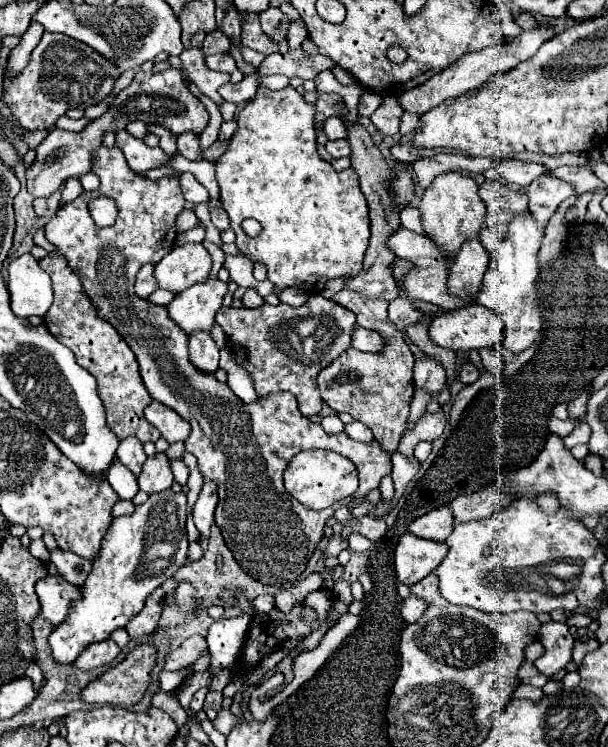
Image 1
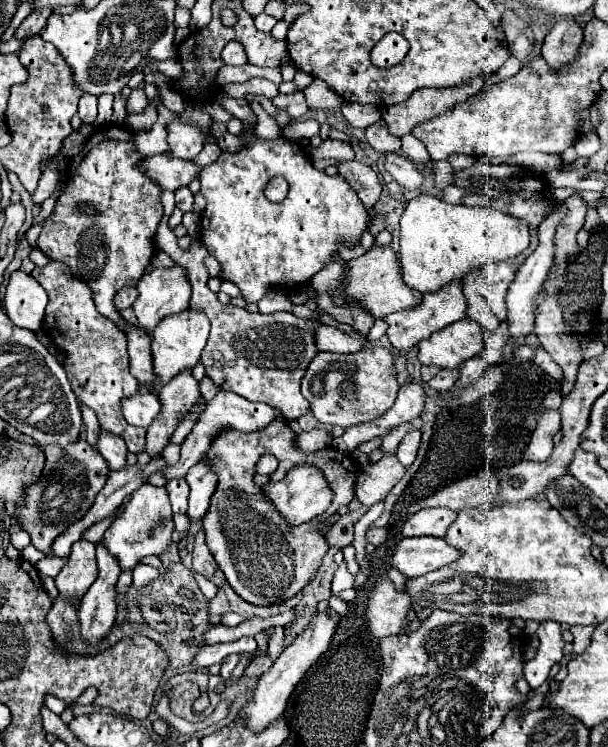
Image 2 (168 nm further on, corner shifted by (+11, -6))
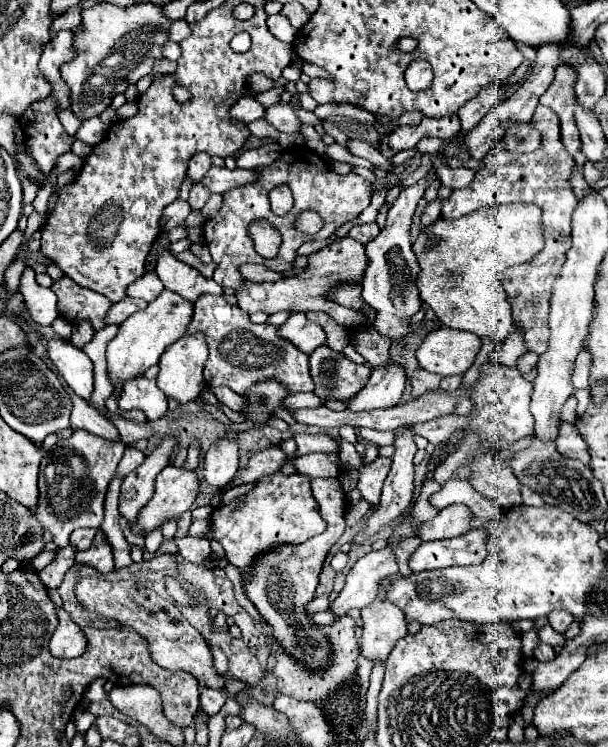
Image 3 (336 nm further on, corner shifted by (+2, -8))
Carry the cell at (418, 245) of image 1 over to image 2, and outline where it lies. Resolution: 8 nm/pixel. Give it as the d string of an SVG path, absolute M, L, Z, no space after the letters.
M380 245L380 247L372 247L370 251L366 251L362 257L352 259L350 261L350 269L346 271L346 277L342 281L342 285L338 287L340 291L340 299L334 299L336 305L344 305L346 297L354 297L356 301L368 301L372 299L372 309L370 313L376 319L382 319L388 313L396 313L396 311L410 311L414 307L418 307L422 303L422 293L416 289L410 289L404 279L402 279L402 265L398 261L396 251L392 249L392 245Z

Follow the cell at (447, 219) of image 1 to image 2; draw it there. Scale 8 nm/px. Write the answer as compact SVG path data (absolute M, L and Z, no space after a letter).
M418 195L406 203L400 219L400 263L408 287L428 293L438 291L464 275L474 265L506 261L528 247L528 221L514 219L490 207L450 205L434 195Z

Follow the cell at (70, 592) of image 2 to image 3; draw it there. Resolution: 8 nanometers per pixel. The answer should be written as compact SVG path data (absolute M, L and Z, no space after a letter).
M99 529L95 539L93 539L93 545L87 549L87 551L79 551L75 555L75 561L77 563L89 563L93 565L99 573L109 573L113 567L115 567L115 561L113 561L113 549L105 537L105 533Z

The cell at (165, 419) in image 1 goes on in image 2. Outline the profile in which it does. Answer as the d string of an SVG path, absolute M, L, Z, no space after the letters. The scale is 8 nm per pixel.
M140 389L132 399L122 401L122 413L130 425L148 429L160 415L160 401L154 393Z

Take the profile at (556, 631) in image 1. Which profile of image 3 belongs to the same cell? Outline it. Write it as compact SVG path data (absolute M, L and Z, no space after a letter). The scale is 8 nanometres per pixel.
M551 611L549 615L547 615L547 619L549 619L549 625L555 629L555 631L559 631L559 633L565 633L565 629L575 621L575 617L571 615L571 613L567 613L567 611Z

